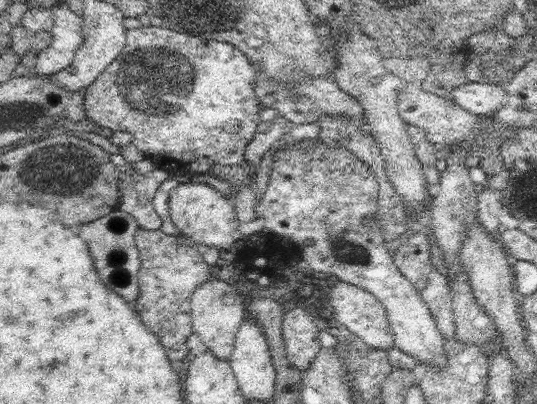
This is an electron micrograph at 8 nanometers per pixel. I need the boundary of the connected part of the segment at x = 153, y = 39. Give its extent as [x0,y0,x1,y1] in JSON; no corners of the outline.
[83,25,261,173]

